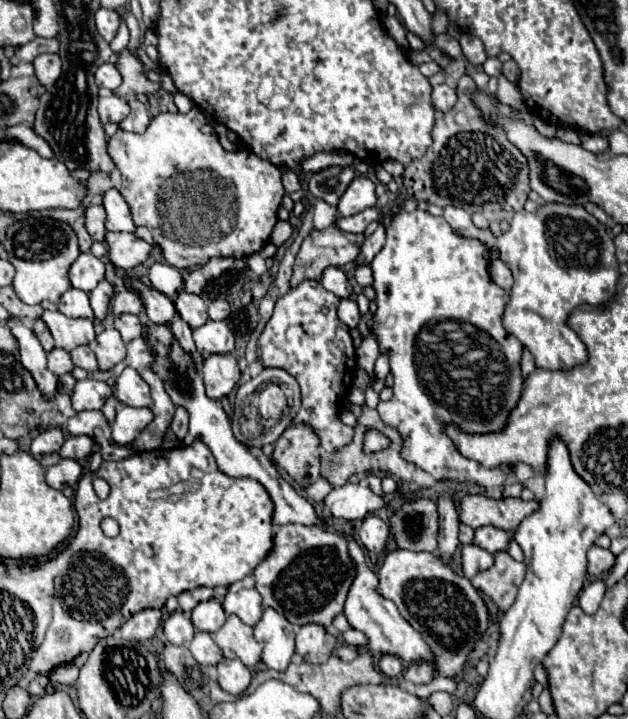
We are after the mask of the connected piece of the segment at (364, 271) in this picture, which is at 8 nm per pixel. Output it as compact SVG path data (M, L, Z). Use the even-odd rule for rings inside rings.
M358 264L358 268L356 268L356 280L358 280L358 284L360 286L370 286L372 284L372 270L370 270L370 266L368 264Z

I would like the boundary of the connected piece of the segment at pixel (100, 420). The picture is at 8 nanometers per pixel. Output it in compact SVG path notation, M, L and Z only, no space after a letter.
M96 410L78 412L76 416L72 416L68 420L66 430L72 436L80 436L80 434L92 436L94 442L100 444L100 446L106 444L106 442L110 442L110 424L106 422L104 414L102 412L96 412Z

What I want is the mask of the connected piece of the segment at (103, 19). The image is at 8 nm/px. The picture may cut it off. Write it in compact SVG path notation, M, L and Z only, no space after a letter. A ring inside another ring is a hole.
M100 8L100 12L96 12L96 28L106 42L112 42L120 28L120 14L108 8Z

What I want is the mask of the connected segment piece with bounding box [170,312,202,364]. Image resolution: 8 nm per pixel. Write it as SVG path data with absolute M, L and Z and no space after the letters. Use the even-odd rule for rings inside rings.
M178 312L174 314L174 318L172 318L172 322L170 322L170 328L172 328L174 336L180 340L182 348L184 348L186 352L192 352L192 356L196 356L196 364L202 364L202 356L198 354L198 350L196 350L196 346L194 346L194 340L192 340L192 328L180 318Z

